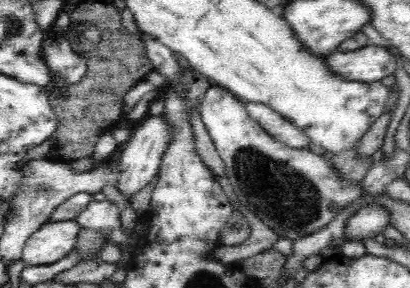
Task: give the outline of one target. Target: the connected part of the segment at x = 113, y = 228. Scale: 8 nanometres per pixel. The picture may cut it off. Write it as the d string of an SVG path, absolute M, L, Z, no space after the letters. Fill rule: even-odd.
M105 199L102 202L92 200L74 220L80 228L105 233L109 241L121 245L127 243L127 236L123 232L119 213L118 206L109 200Z

